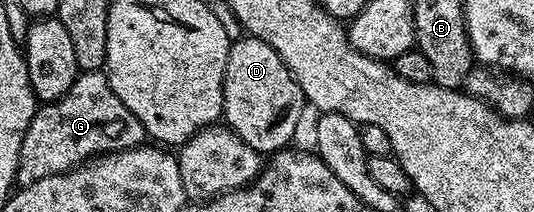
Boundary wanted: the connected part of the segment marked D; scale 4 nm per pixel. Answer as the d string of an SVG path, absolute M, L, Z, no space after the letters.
M250 36L232 41L223 77L223 118L229 129L241 136L241 140L245 140L249 148L253 148L258 154L270 156L290 147L291 137L298 132L299 121L303 118L303 106L305 107L305 99L297 80L293 80L289 68L285 68L281 56L277 56L277 52L269 48L269 44Z

